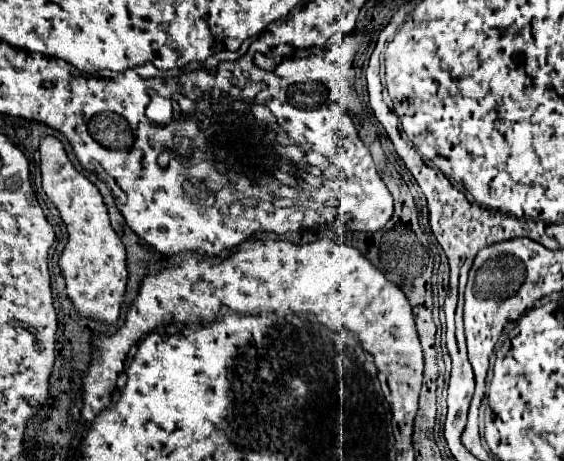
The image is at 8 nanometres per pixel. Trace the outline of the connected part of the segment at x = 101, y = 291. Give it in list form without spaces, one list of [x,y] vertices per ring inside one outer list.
[[[43,137],[39,153],[43,191],[59,209],[69,233],[69,241],[59,257],[59,267],[67,283],[67,295],[79,317],[115,325],[121,315],[129,273],[125,245],[111,227],[105,199],[99,189],[73,167],[73,163],[67,159],[63,143],[57,137]]]

